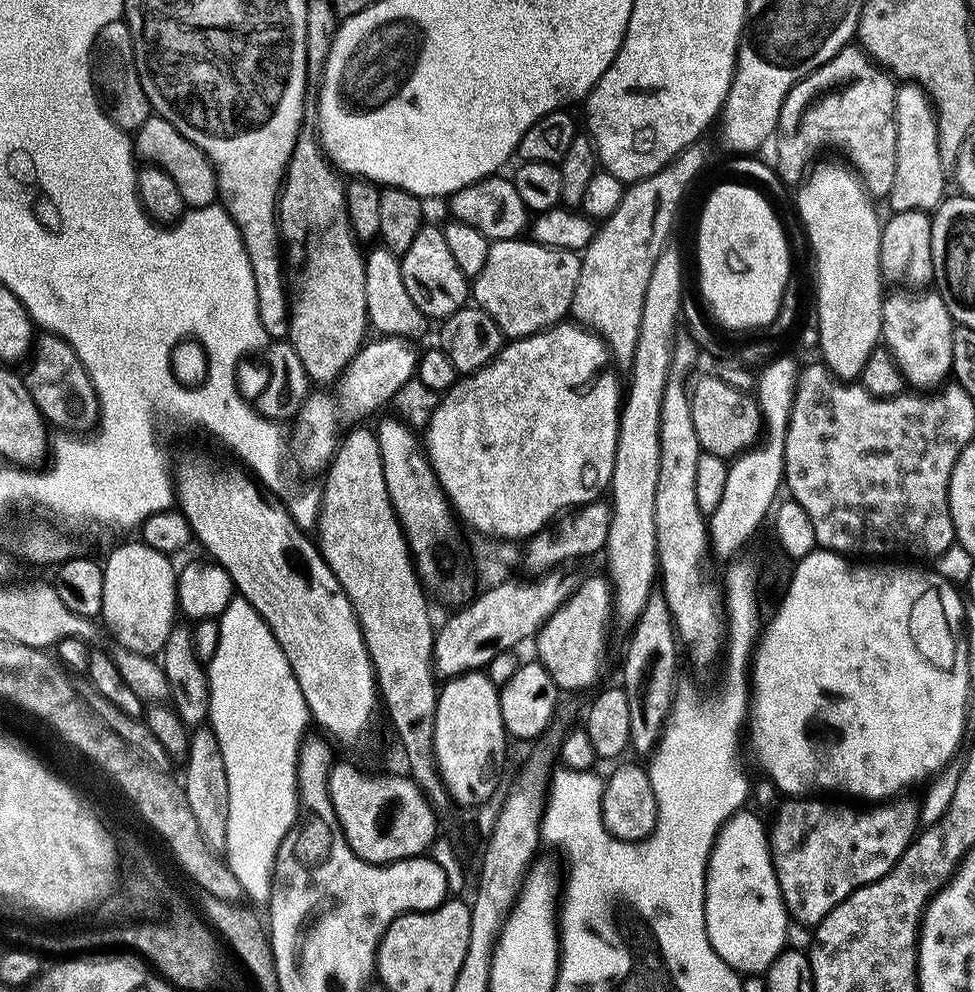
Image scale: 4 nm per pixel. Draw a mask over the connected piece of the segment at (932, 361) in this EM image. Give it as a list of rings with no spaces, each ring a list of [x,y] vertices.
[[[924,290],[908,295],[912,296],[889,295],[885,299],[882,340],[898,362],[905,381],[916,387],[913,389],[936,390],[952,376],[954,338],[958,325],[939,292]]]

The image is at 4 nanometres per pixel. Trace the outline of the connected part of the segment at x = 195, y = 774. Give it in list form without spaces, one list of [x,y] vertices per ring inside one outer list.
[[[205,726],[195,729],[189,739],[189,751],[186,757],[186,782],[184,789],[187,801],[198,821],[199,829],[207,844],[218,854],[228,847],[230,786],[226,775],[225,758],[222,756],[221,746],[216,733],[211,727]]]

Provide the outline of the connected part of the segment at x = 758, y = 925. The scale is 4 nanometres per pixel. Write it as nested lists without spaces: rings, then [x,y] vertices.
[[[732,826],[725,827],[716,839],[712,857],[708,863],[710,880],[720,884],[724,876],[736,872],[740,864],[752,863],[752,881],[748,892],[709,891],[706,898],[706,926],[714,950],[728,965],[740,974],[764,974],[785,951],[788,940],[790,917],[784,905],[784,895],[776,877],[776,868],[770,855],[770,840],[760,828],[753,832],[735,832]]]

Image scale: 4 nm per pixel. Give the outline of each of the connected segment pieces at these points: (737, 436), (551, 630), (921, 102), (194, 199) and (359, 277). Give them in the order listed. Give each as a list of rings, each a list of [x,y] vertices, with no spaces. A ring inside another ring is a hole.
[[[713,374],[700,376],[690,384],[695,433],[703,451],[726,461],[756,447],[762,439],[762,417],[760,405],[739,387],[732,387]]]
[[[603,575],[592,576],[588,581],[581,583],[573,596],[563,604],[546,622],[546,626],[535,637],[536,652],[539,663],[543,664],[545,670],[554,678],[554,682],[560,687],[561,693],[580,692],[583,688],[592,688],[600,680],[604,672],[604,643],[608,640],[608,623],[614,620],[614,593],[612,585],[608,583]]]
[[[908,82],[896,93],[898,126],[898,178],[890,197],[891,211],[935,213],[944,203],[946,169],[940,153],[940,122],[931,96],[915,82]]]
[[[153,114],[139,132],[134,136],[134,148],[141,161],[149,165],[166,170],[174,182],[178,182],[178,190],[182,190],[182,198],[189,209],[211,208],[217,203],[220,194],[220,183],[216,177],[216,167],[210,162],[210,158],[190,138],[182,138],[170,122],[166,122],[160,116]]]
[[[301,135],[298,146],[292,155],[292,161],[288,167],[288,173],[284,179],[284,188],[280,191],[280,239],[282,241],[282,252],[286,257],[286,287],[288,289],[288,330],[287,339],[290,341],[292,348],[298,354],[298,358],[302,358],[302,366],[306,366],[306,374],[312,379],[313,385],[326,386],[322,384],[335,385],[340,380],[345,370],[354,362],[360,349],[369,339],[370,321],[368,318],[368,307],[366,306],[366,266],[364,265],[366,256],[360,248],[361,241],[357,240],[352,223],[350,222],[350,214],[346,206],[346,180],[337,169],[332,167],[332,161],[324,153],[324,147],[320,145],[319,139],[315,135]]]

